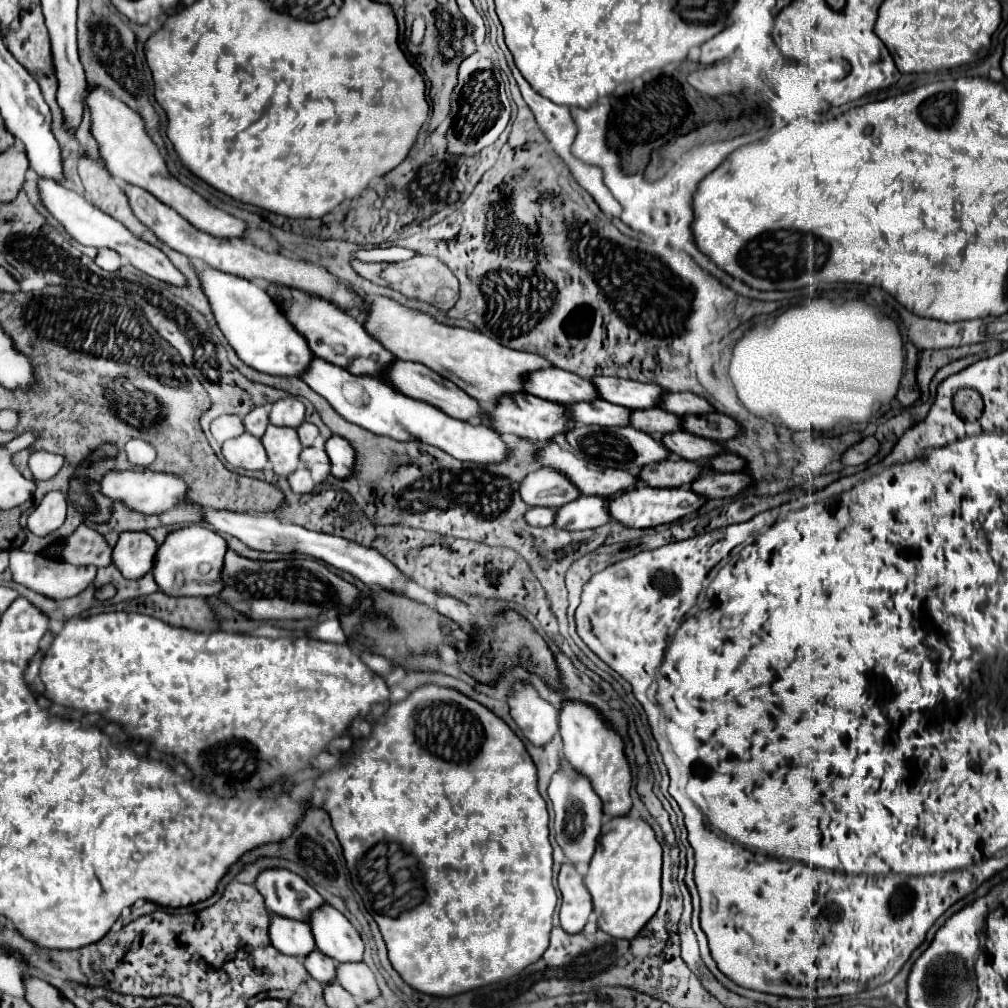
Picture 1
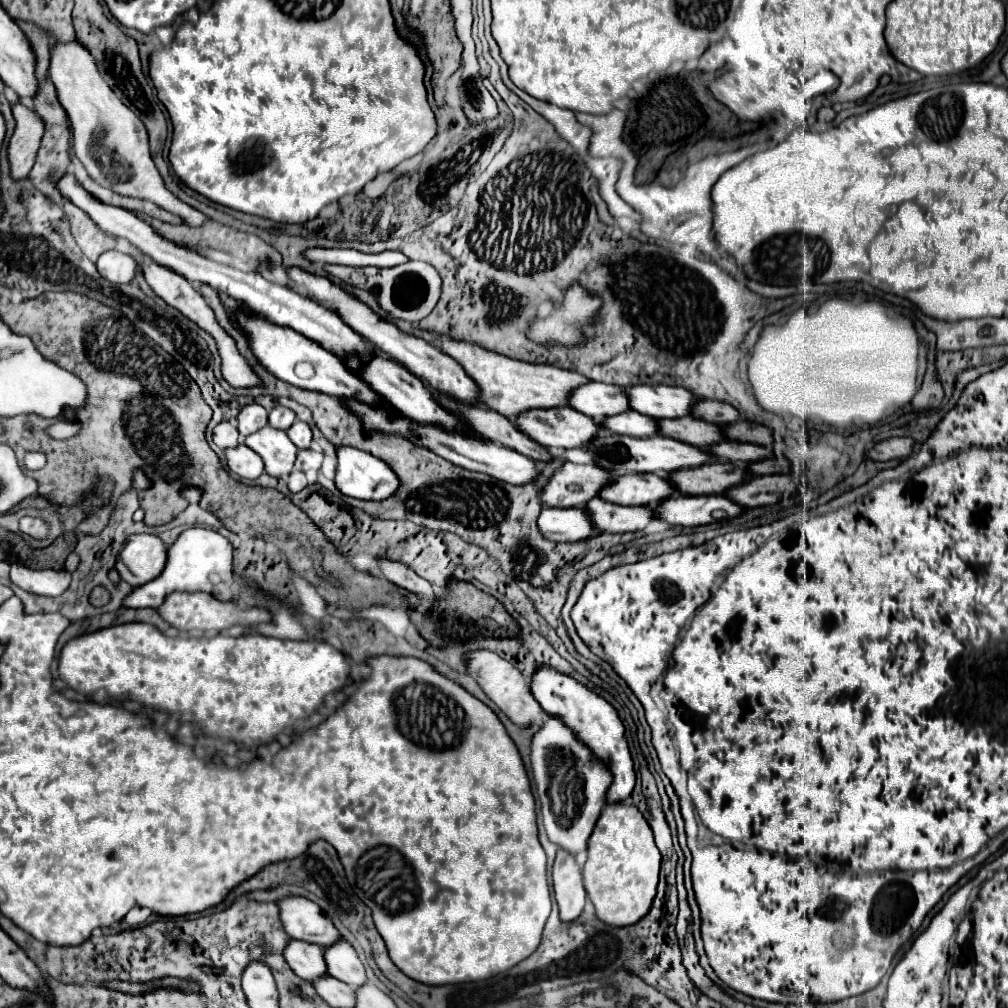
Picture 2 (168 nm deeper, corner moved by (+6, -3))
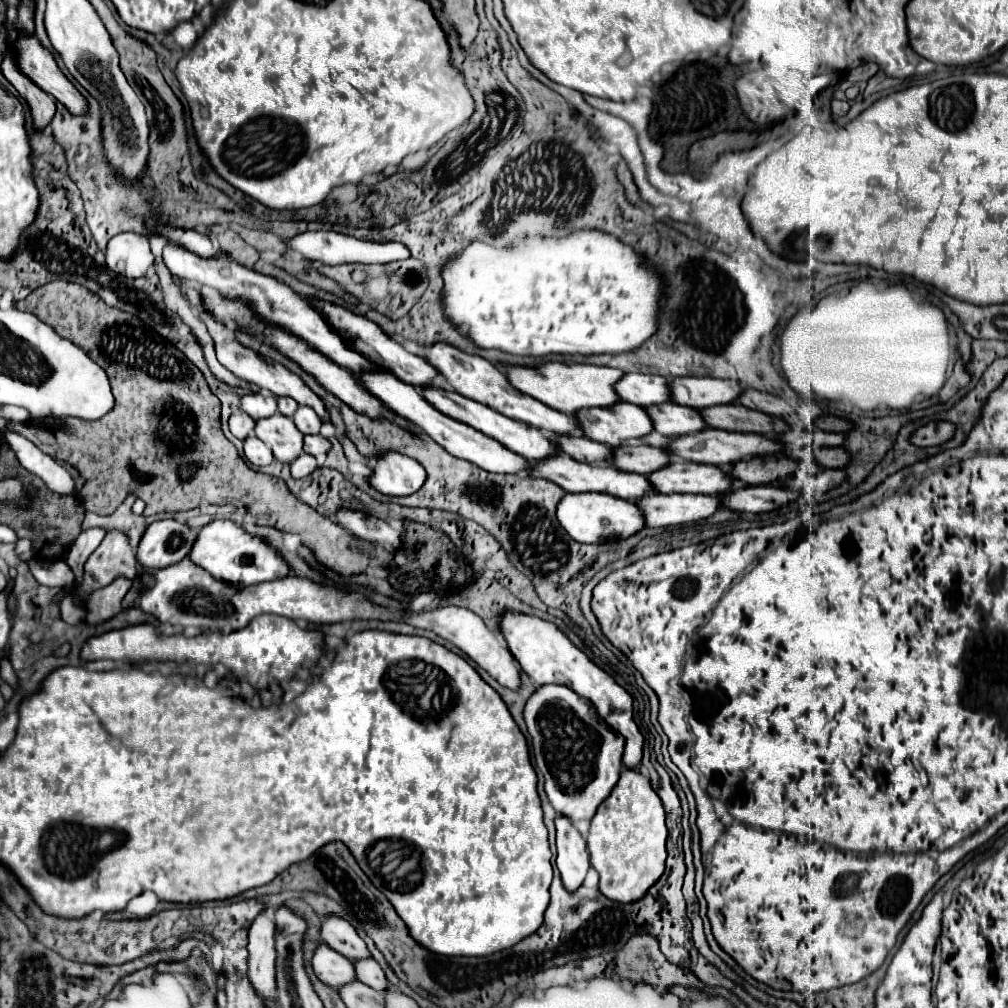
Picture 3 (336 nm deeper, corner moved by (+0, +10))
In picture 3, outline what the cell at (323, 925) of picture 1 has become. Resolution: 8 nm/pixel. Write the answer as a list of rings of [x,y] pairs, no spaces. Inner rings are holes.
[[[368,957],[368,959],[354,959],[352,965],[354,965],[354,971],[356,971],[356,979],[358,981],[370,985],[372,989],[386,991],[388,979],[386,979],[382,967],[372,957]]]

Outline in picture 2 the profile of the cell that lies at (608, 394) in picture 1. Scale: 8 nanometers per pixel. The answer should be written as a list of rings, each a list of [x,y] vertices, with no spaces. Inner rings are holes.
[[[632,386],[626,392],[632,410],[656,420],[688,416],[698,400],[698,396],[680,386]]]

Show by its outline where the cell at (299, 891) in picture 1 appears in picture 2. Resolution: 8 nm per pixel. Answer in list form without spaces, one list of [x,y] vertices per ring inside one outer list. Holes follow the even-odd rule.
[[[286,898],[278,902],[278,906],[284,930],[292,938],[318,944],[320,948],[328,948],[342,940],[342,934],[324,910],[308,898]]]

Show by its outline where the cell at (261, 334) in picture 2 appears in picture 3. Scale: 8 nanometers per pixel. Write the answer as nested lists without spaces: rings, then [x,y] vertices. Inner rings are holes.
[[[364,371],[362,375],[356,375],[356,379],[362,383],[362,387],[368,393],[372,393],[376,399],[380,399],[388,409],[392,409],[396,415],[402,415],[402,419],[406,419],[410,425],[418,427],[424,435],[434,439],[438,445],[442,445],[454,457],[476,463],[478,467],[492,471],[492,473],[522,473],[530,467],[530,463],[524,457],[512,453],[510,449],[506,449],[498,441],[486,437],[484,433],[480,433],[468,425],[462,425],[462,423],[442,415],[440,411],[436,411],[430,403],[426,403],[426,399],[416,391],[416,387],[402,383],[392,373],[388,373],[388,371]]]

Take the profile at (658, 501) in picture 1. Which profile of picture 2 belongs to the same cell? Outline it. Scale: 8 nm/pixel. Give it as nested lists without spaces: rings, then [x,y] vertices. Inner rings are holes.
[[[712,494],[712,496],[672,496],[664,500],[656,516],[666,520],[672,526],[702,526],[720,522],[726,518],[736,518],[744,512],[744,506],[736,504],[734,500]]]

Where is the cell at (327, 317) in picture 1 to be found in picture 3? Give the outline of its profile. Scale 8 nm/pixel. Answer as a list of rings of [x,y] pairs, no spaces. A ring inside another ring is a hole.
[[[428,385],[422,389],[422,397],[428,401],[428,403],[434,403],[434,409],[442,411],[444,415],[452,417],[454,421],[460,421],[460,423],[466,423],[470,427],[474,427],[476,431],[484,431],[488,437],[496,439],[498,443],[502,443],[506,449],[510,451],[516,451],[518,455],[530,459],[530,461],[538,461],[538,459],[544,459],[544,457],[550,457],[550,455],[556,455],[558,449],[554,445],[554,441],[550,441],[546,435],[542,435],[536,427],[532,425],[526,425],[522,421],[516,421],[516,419],[510,419],[478,401],[472,401],[468,397],[462,397],[454,391],[446,391],[446,389],[440,389],[440,387],[434,387],[434,385]]]

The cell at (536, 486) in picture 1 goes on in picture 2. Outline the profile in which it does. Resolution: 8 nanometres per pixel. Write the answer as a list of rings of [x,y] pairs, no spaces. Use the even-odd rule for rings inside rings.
[[[564,462],[562,472],[554,474],[540,494],[542,504],[552,508],[574,508],[586,506],[588,500],[600,494],[600,488],[614,480],[612,472],[598,464],[572,464]]]

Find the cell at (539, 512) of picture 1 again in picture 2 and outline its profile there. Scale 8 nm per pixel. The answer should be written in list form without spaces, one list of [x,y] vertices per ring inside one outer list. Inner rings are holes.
[[[546,508],[538,518],[538,528],[552,542],[580,542],[600,534],[590,522],[590,512],[586,508]]]

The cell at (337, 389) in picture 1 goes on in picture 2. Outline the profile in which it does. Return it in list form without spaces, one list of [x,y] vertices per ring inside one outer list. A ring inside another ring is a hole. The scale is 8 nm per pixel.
[[[342,400],[342,402],[362,420],[366,430],[382,430],[382,432],[388,432],[388,434],[402,434],[408,440],[412,440],[414,444],[428,448],[428,450],[436,452],[438,456],[442,456],[442,458],[446,458],[452,464],[458,464],[462,468],[468,468],[468,470],[474,470],[474,472],[484,472],[484,474],[488,474],[496,480],[502,480],[502,482],[508,482],[508,484],[514,484],[514,486],[530,484],[540,476],[540,470],[538,470],[534,460],[518,454],[516,450],[494,444],[490,440],[478,440],[478,438],[472,438],[472,436],[462,436],[458,432],[446,432],[438,426],[420,426],[420,424],[416,424],[416,422],[404,418],[404,416],[390,418],[384,408],[372,408],[368,404],[358,402],[358,400]]]

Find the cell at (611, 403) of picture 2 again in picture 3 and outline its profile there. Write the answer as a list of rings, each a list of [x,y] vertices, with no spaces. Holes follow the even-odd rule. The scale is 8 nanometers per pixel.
[[[626,373],[614,383],[614,391],[622,401],[634,403],[640,407],[670,401],[668,379],[658,375]]]

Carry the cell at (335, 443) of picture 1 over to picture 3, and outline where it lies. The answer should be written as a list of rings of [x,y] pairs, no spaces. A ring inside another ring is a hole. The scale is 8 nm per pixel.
[[[396,451],[380,453],[374,459],[368,483],[384,495],[412,495],[426,481],[424,467]]]

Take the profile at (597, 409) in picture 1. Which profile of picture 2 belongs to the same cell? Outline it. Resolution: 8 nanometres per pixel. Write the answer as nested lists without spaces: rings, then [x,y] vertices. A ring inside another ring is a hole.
[[[628,410],[624,414],[610,416],[602,424],[610,432],[624,434],[624,436],[634,436],[634,438],[650,438],[650,436],[656,436],[660,432],[656,418],[644,416],[636,410]]]

